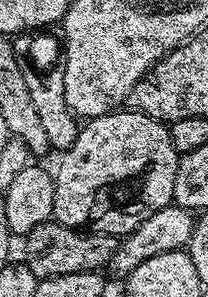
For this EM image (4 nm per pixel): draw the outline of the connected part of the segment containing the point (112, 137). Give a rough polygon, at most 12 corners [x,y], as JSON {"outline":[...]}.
{"outline":[[139,111],[85,120],[59,225],[117,239],[173,204],[181,154]]}

